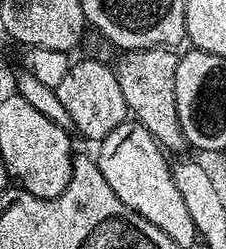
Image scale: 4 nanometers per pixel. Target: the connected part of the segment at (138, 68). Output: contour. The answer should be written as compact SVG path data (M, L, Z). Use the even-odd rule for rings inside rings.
M152 47L147 50L127 51L119 55L114 71L119 81L119 89L123 92L124 100L130 109L130 114L136 122L144 127L157 139L157 143L168 152L184 148L184 135L182 126L179 125L178 106L175 102L175 72L178 69L178 54L172 48Z

